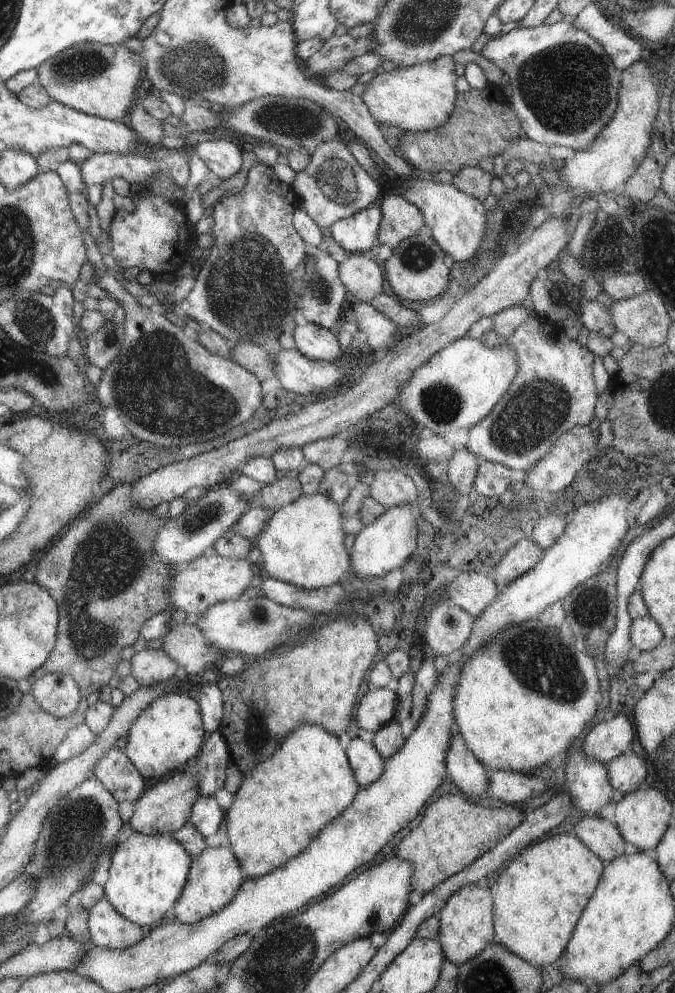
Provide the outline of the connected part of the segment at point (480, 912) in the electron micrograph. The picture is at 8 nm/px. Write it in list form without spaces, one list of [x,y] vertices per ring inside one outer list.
[[[482,883],[459,887],[449,895],[438,912],[419,924],[416,930],[418,939],[436,940],[444,958],[457,966],[477,956],[492,942],[492,934],[492,894]]]

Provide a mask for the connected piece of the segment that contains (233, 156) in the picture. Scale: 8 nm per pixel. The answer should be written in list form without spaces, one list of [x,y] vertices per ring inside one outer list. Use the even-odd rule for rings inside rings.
[[[224,139],[199,142],[187,149],[189,155],[198,156],[215,176],[222,180],[229,179],[241,166],[241,151],[233,142]]]

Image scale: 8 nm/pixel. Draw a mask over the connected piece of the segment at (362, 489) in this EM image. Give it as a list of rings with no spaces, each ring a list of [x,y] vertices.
[[[359,479],[341,504],[341,529],[343,533],[356,535],[364,527],[360,521],[359,511],[363,499],[366,497],[370,497],[368,479]]]

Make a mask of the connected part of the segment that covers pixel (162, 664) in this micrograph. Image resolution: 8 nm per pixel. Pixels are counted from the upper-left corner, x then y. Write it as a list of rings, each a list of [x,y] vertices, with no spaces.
[[[137,649],[128,662],[130,675],[141,687],[167,681],[180,673],[180,666],[161,649]]]

